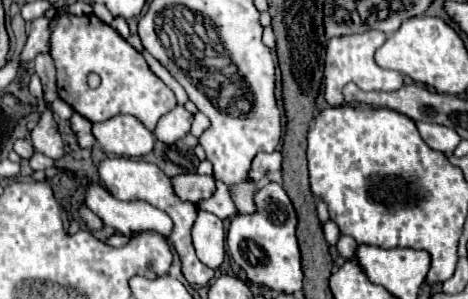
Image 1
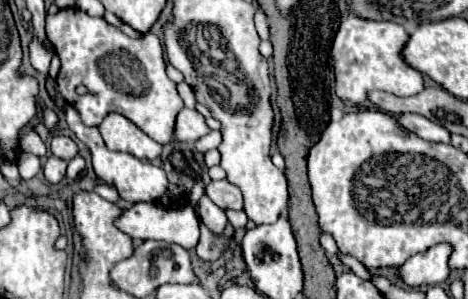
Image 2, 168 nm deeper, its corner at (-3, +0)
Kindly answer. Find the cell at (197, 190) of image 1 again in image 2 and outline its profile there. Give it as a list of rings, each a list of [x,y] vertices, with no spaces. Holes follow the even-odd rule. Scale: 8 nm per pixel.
[[[211,180],[205,186],[205,194],[219,206],[219,208],[233,208],[241,210],[241,190],[227,180]]]

